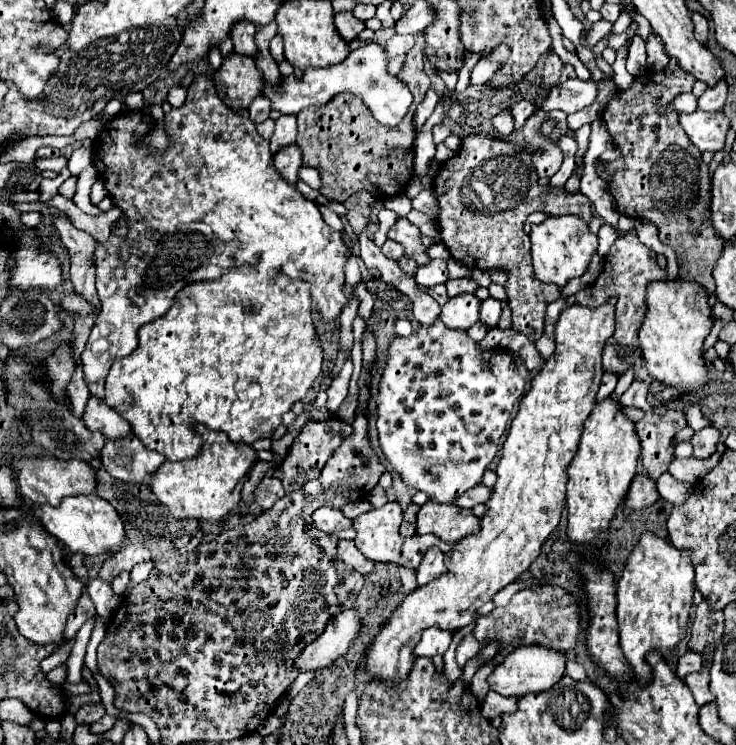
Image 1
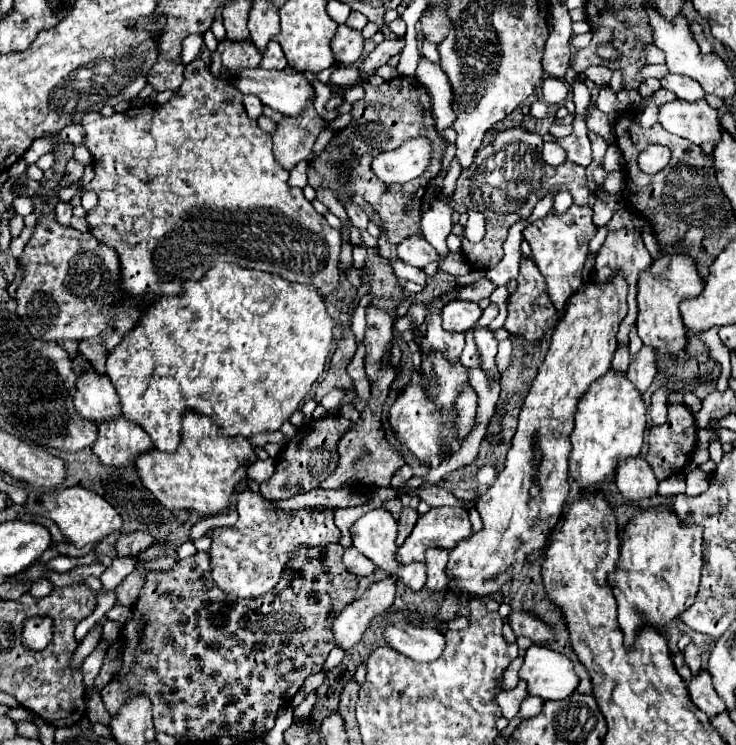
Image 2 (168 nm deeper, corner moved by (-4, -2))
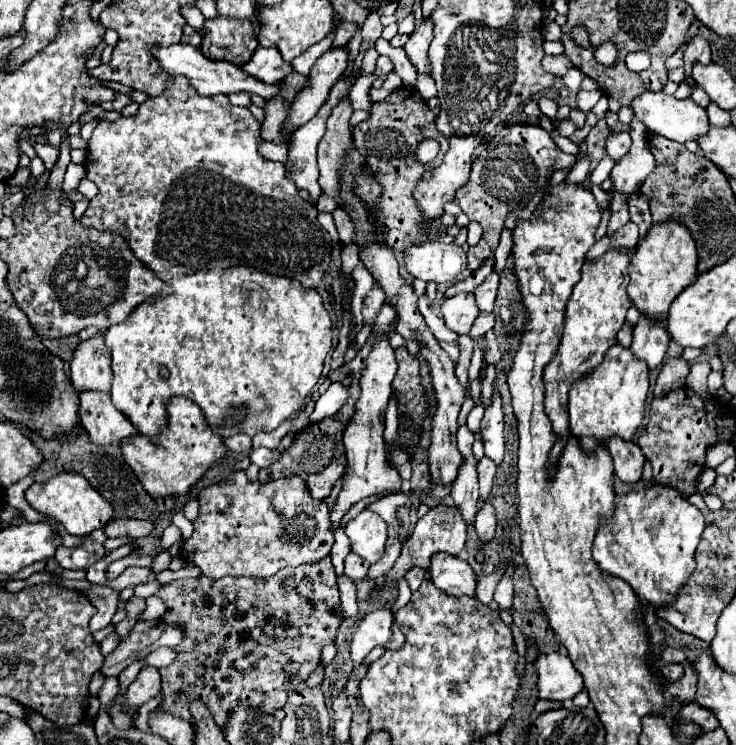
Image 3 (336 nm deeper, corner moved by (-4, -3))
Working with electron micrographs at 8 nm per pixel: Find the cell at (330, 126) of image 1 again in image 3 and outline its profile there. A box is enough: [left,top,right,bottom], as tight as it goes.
[352,87,448,251]

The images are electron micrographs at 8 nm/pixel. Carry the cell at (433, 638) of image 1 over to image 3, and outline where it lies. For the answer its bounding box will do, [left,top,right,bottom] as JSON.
[350,609,392,665]

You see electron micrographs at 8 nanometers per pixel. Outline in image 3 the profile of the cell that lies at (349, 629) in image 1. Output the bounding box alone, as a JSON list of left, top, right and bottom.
[384,505,466,581]

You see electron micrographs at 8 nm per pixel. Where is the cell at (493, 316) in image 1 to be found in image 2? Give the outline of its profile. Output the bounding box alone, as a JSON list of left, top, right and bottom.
[474,326,500,378]

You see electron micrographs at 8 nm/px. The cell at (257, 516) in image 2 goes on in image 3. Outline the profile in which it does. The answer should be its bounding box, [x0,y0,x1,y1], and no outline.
[180,471,332,577]

